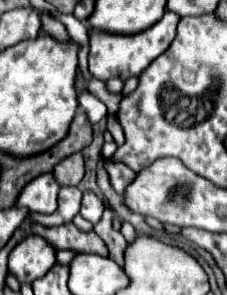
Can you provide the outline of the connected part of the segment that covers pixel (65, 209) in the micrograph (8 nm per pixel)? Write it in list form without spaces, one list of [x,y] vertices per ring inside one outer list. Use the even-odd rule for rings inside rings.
[[[61,187],[57,211],[51,215],[33,215],[33,219],[37,219],[37,223],[45,223],[49,227],[67,223],[79,213],[79,205],[81,205],[81,191],[77,187]]]

